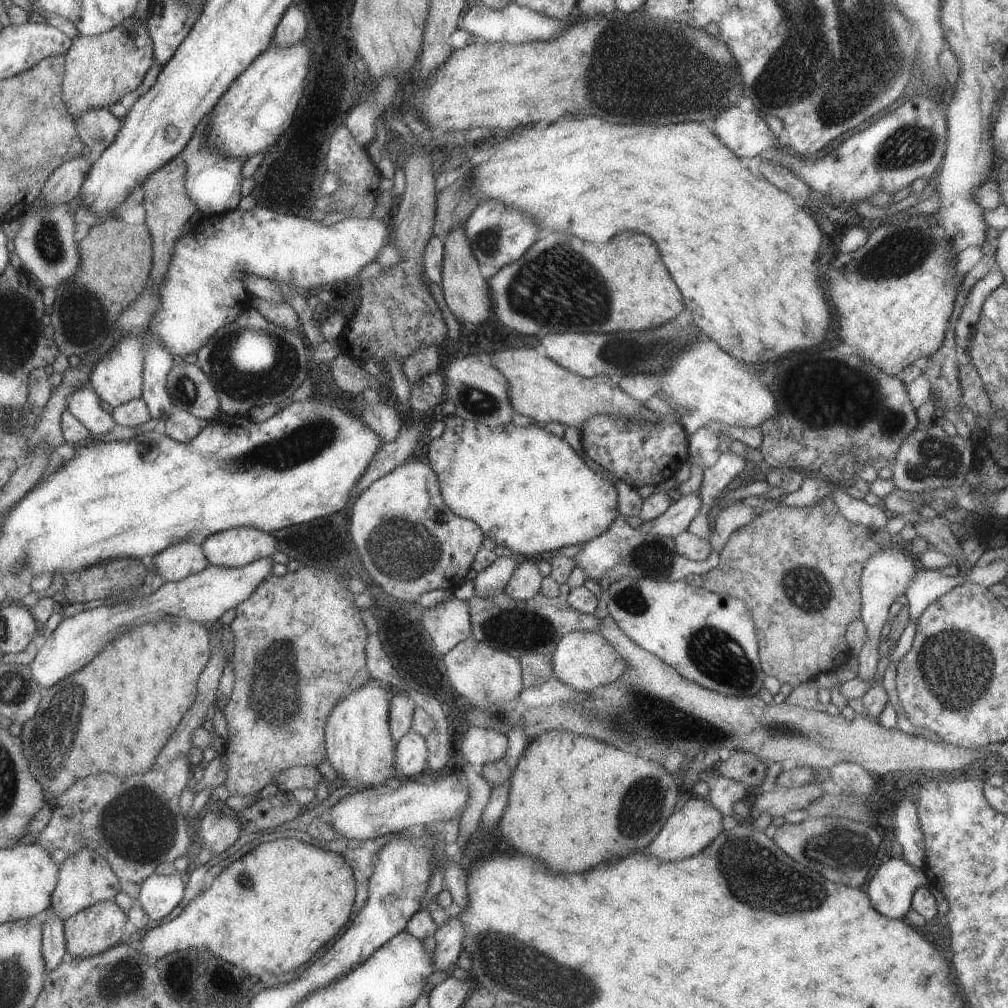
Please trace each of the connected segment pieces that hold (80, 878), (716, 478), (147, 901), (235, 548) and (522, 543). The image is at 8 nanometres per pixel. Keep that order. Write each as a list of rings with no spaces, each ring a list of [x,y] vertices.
[[[79,849],[69,853],[58,866],[58,879],[50,898],[50,910],[64,921],[72,914],[99,901],[111,901],[120,892],[116,874],[103,857],[95,855],[89,849]]]
[[[721,451],[712,466],[703,467],[702,483],[697,492],[703,510],[709,511],[716,506],[725,491],[725,486],[741,471],[745,460],[731,452]]]
[[[153,872],[141,883],[135,902],[142,906],[151,920],[161,920],[183,898],[184,885],[185,876],[179,872],[169,876]]]
[[[239,527],[208,536],[201,544],[201,550],[209,565],[242,567],[270,557],[277,551],[277,542],[270,533],[251,527]]]
[[[455,414],[443,418],[444,429],[440,436],[432,439],[428,444],[427,456],[430,467],[437,475],[440,493],[444,503],[451,509],[453,514],[463,519],[471,519],[479,528],[484,536],[488,536],[497,546],[503,546],[511,550],[512,555],[518,558],[529,558],[533,554],[538,555],[540,552],[557,550],[563,546],[571,544],[586,543],[592,538],[598,537],[601,533],[609,528],[614,518],[617,516],[617,492],[613,484],[597,472],[593,472],[587,467],[587,464],[579,456],[562,436],[553,434],[546,429],[546,426],[532,424],[527,427],[518,427],[515,422],[498,427],[488,427],[485,424],[475,421],[468,421],[459,418]]]

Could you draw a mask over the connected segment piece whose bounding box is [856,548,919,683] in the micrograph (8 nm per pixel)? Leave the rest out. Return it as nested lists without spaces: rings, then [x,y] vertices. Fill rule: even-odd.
[[[904,548],[881,549],[873,553],[863,565],[860,574],[860,619],[866,628],[866,637],[862,649],[856,656],[858,669],[856,676],[865,682],[870,682],[878,672],[881,663],[879,656],[879,631],[885,624],[887,612],[895,604],[895,598],[905,594],[910,580],[916,573],[919,564],[916,558]]]

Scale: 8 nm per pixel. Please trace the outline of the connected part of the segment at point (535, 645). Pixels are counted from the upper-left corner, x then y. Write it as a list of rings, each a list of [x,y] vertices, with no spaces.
[[[561,583],[558,589],[560,593],[556,597],[537,593],[522,601],[511,598],[505,592],[485,598],[473,594],[466,600],[473,638],[519,660],[524,653],[551,654],[551,649],[564,634],[577,630],[598,632],[599,620],[593,614],[578,613],[567,604],[567,584]]]

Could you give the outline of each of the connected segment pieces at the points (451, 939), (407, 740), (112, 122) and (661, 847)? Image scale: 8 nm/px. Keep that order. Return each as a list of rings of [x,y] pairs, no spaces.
[[[455,916],[448,917],[444,926],[436,928],[433,938],[436,945],[431,953],[433,968],[441,973],[452,972],[462,952],[462,926]]]
[[[411,730],[405,733],[394,748],[394,763],[399,778],[413,778],[427,772],[425,739]]]
[[[94,108],[85,111],[74,125],[81,142],[94,156],[100,155],[115,138],[122,119],[118,119],[108,108]]]
[[[691,796],[680,810],[673,811],[663,823],[661,830],[648,844],[651,854],[667,861],[681,860],[703,850],[722,831],[721,819],[724,816],[716,809],[708,798]]]

